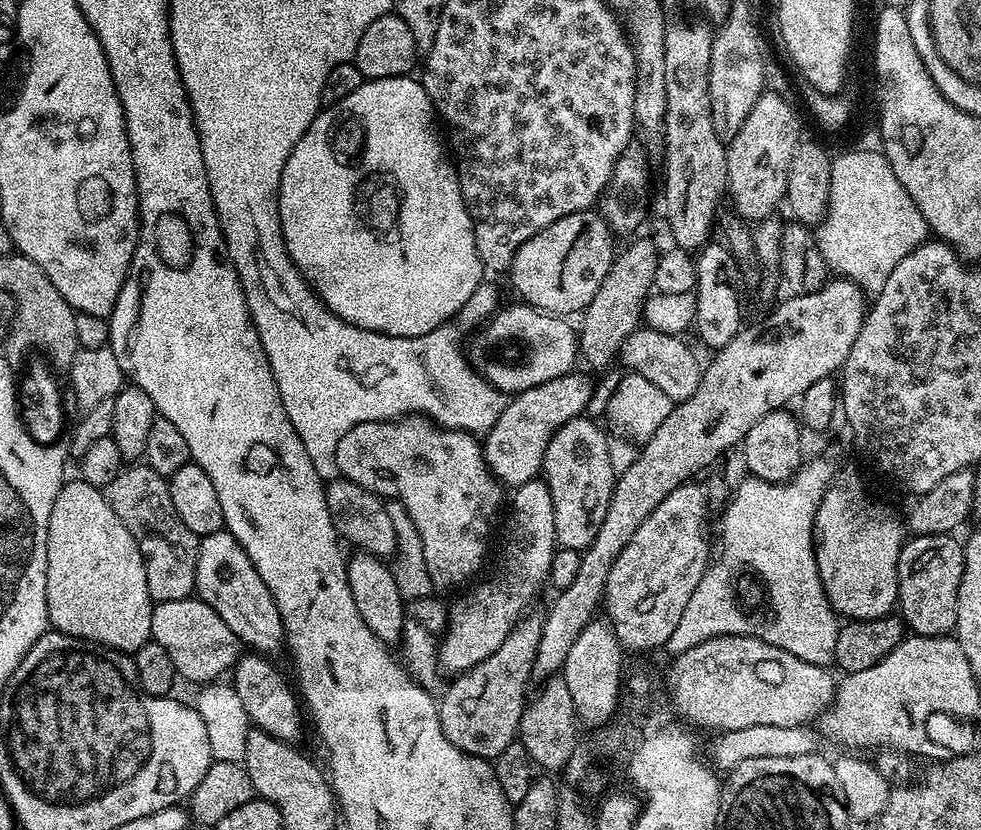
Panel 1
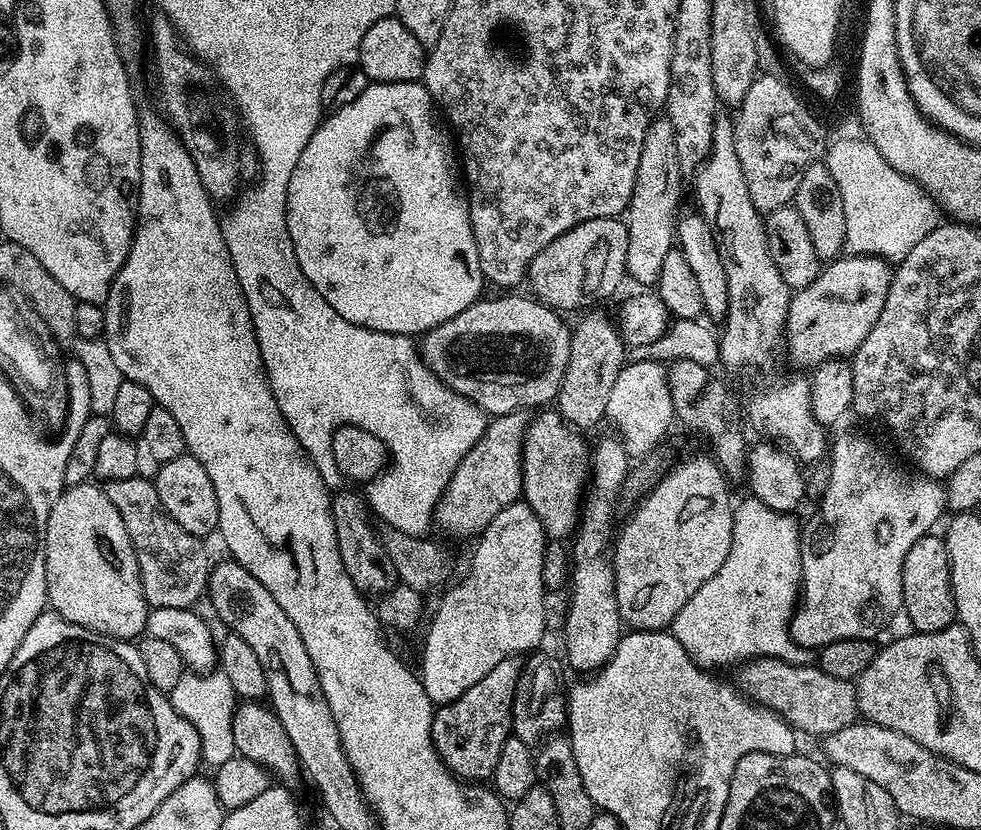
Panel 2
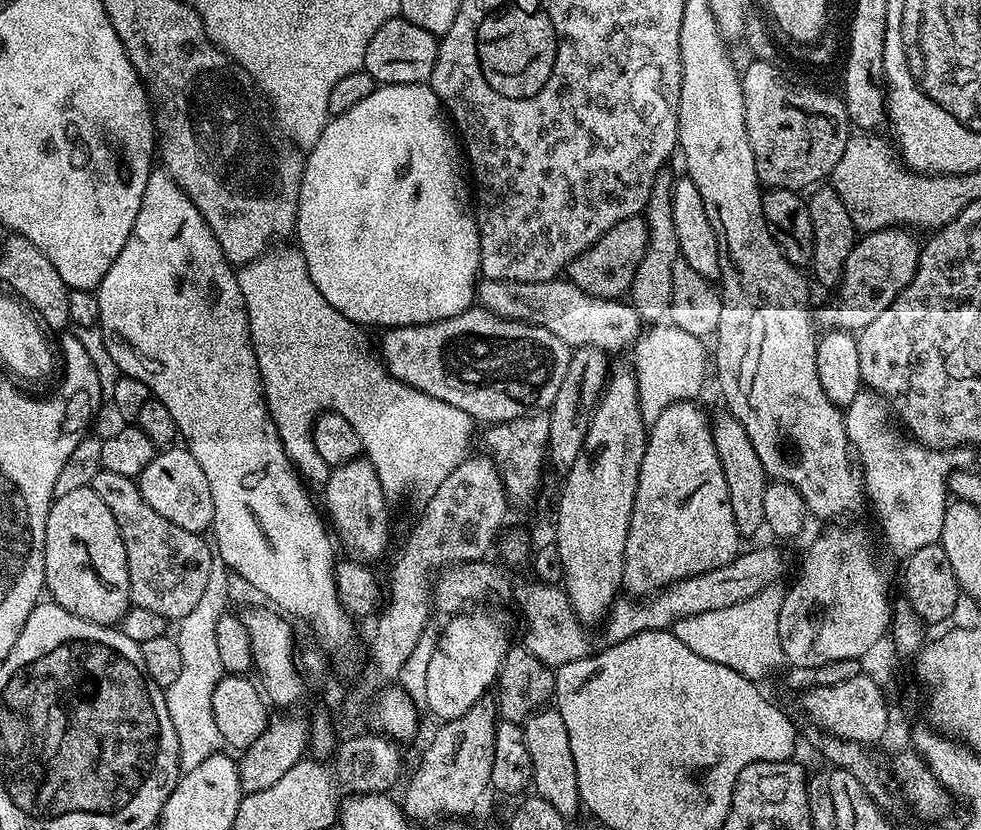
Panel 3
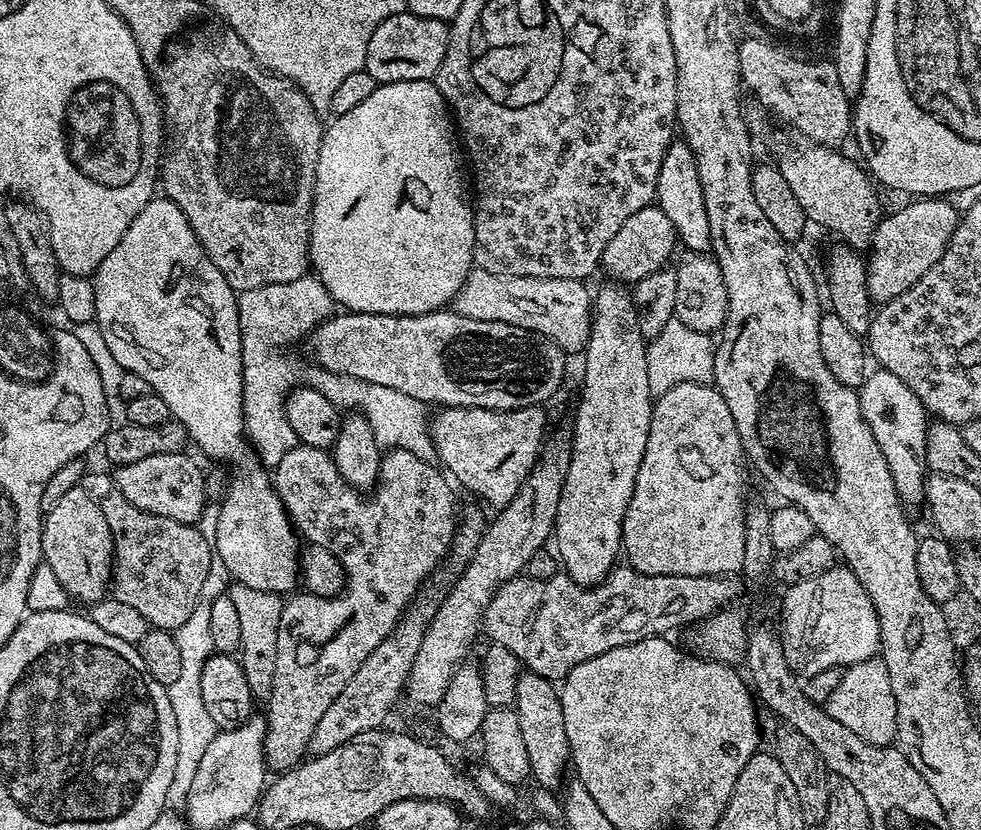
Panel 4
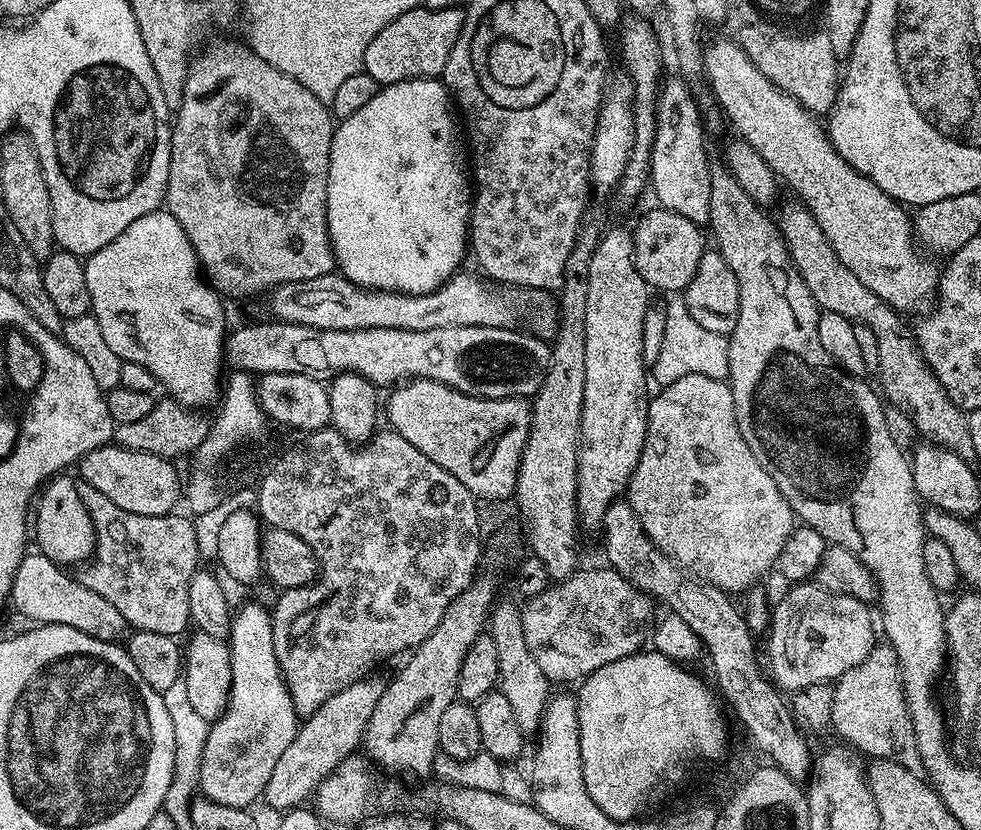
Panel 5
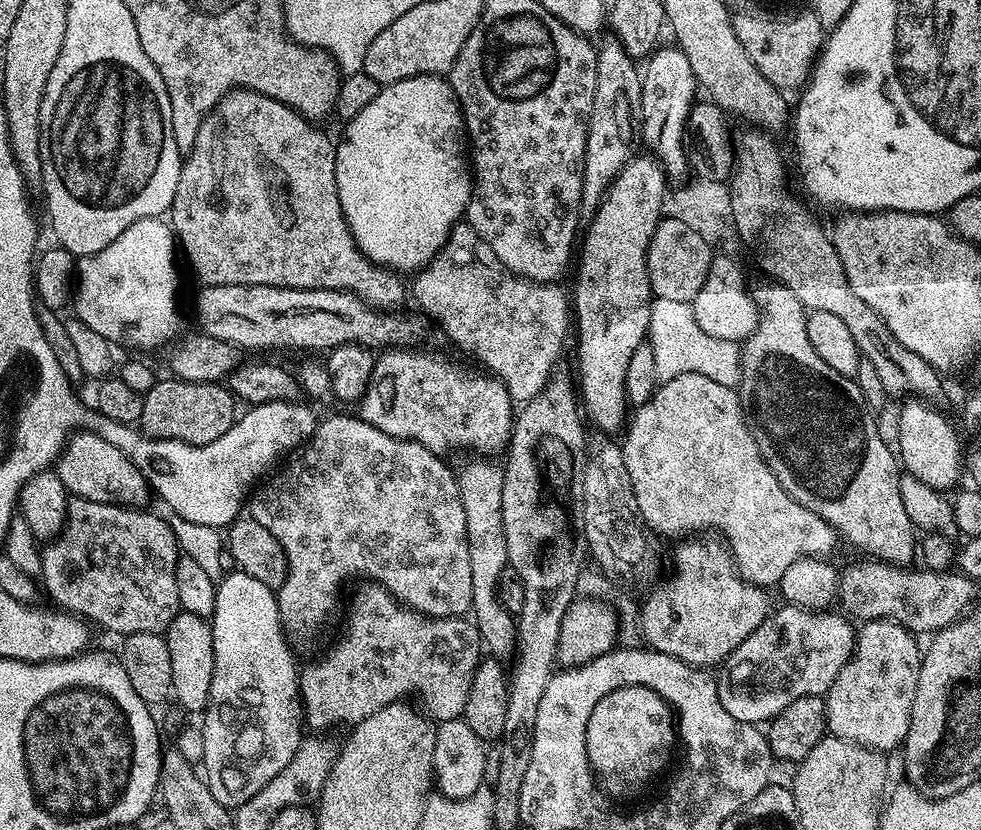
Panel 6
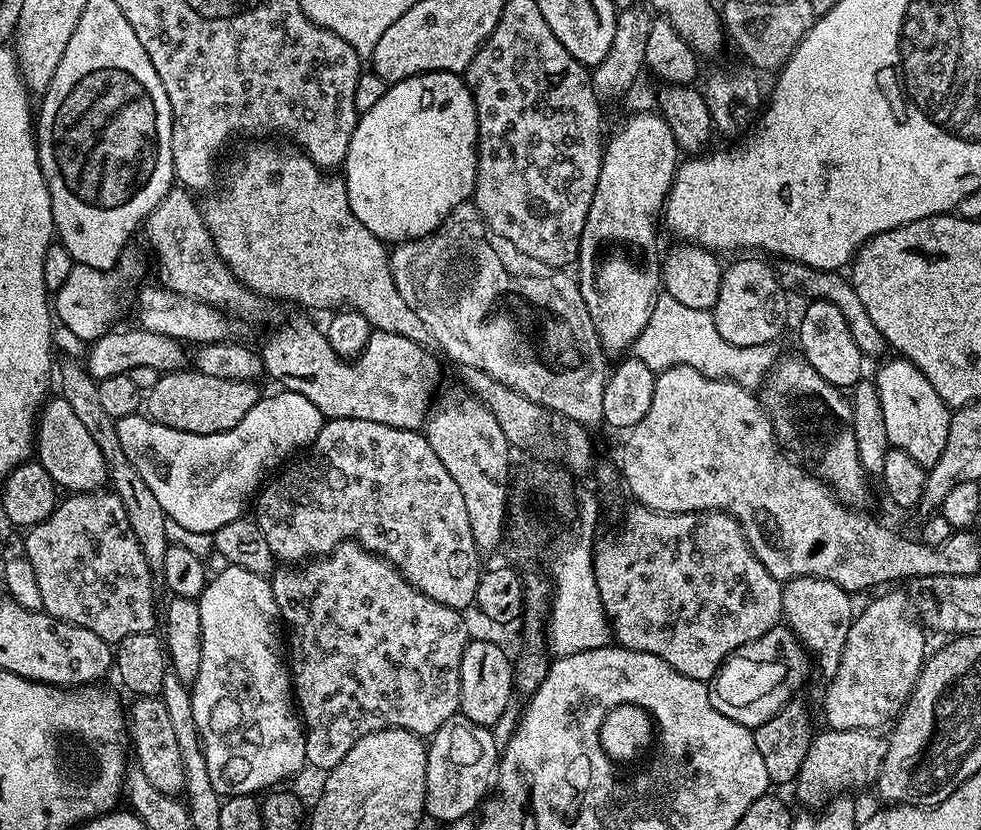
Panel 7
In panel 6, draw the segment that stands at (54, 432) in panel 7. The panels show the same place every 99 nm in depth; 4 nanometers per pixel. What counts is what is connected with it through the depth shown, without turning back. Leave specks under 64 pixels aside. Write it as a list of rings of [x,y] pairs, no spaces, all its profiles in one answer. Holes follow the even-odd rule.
[[[87,430],[73,432],[68,443],[57,456],[54,470],[62,478],[62,486],[72,496],[81,496],[90,502],[106,502],[125,506],[144,506],[150,497],[148,478],[118,446],[106,442],[98,434]]]

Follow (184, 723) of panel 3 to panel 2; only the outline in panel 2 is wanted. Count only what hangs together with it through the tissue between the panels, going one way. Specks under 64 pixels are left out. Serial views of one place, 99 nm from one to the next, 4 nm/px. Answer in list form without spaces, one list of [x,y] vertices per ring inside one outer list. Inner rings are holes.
[[[186,672],[168,697],[176,712],[198,730],[201,759],[206,764],[209,763],[212,768],[220,767],[237,753],[234,746],[233,714],[238,697],[230,678],[224,672]]]

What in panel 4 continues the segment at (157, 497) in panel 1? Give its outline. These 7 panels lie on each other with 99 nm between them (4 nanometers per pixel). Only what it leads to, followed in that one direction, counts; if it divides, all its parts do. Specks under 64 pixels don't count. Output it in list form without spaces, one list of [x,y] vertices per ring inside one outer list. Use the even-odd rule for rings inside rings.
[[[89,471],[82,477],[79,487],[86,490],[94,502],[98,502],[98,510],[106,514],[106,526],[110,526],[112,535],[112,582],[111,595],[118,602],[126,602],[133,610],[138,610],[142,618],[146,618],[149,626],[175,630],[180,628],[186,618],[194,611],[195,603],[201,593],[202,582],[209,573],[211,556],[214,548],[207,544],[196,526],[174,522],[174,518],[162,518],[158,514],[150,514],[146,510],[138,510],[134,502],[128,501],[126,494],[118,490],[115,475],[104,472]]]

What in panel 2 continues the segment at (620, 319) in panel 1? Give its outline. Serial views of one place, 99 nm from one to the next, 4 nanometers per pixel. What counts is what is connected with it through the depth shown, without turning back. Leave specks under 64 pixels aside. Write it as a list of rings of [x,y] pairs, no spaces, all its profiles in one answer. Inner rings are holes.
[[[591,312],[571,331],[570,356],[556,397],[557,412],[577,430],[592,428],[605,419],[611,387],[625,366],[626,345],[613,319]]]

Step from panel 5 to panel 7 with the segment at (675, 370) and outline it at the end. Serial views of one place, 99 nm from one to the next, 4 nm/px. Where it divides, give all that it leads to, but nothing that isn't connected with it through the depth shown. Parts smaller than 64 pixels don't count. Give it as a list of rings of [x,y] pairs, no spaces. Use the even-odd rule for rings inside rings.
[[[667,294],[657,295],[654,306],[649,311],[646,326],[634,342],[634,355],[642,362],[646,362],[646,366],[650,366],[652,372],[659,374],[674,366],[690,366],[698,370],[698,374],[706,374],[715,380],[733,380],[735,384],[741,384],[743,388],[749,390],[759,389],[763,385],[764,379],[777,363],[776,350],[771,344],[734,346],[734,342],[726,342],[726,338],[718,334],[718,326],[714,322],[711,311],[693,310],[690,306],[678,302],[678,298]]]

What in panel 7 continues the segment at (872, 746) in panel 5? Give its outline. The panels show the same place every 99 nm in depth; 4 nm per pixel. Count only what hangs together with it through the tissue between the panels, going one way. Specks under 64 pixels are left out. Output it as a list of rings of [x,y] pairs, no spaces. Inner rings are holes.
[[[888,592],[870,601],[864,613],[853,619],[838,670],[827,681],[825,725],[838,730],[880,730],[883,724],[891,725],[904,711],[924,668],[923,631],[921,621],[914,615],[913,601],[908,601],[906,593]]]

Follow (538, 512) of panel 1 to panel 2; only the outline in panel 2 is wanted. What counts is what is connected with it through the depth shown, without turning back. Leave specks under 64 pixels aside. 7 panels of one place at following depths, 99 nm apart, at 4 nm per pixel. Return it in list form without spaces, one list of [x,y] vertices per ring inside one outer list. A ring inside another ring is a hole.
[[[523,499],[514,501],[495,516],[490,526],[484,528],[478,543],[480,545],[472,552],[468,577],[456,585],[453,583],[443,593],[445,596],[441,598],[432,621],[431,616],[427,621],[428,633],[424,636],[424,649],[420,652],[418,675],[426,694],[436,706],[462,698],[474,682],[482,682],[482,678],[486,678],[486,674],[490,674],[490,670],[494,670],[494,666],[498,666],[498,662],[507,656],[520,656],[539,649],[540,639],[544,636],[546,589],[542,582],[542,554],[546,533],[542,522],[538,522],[536,511]]]

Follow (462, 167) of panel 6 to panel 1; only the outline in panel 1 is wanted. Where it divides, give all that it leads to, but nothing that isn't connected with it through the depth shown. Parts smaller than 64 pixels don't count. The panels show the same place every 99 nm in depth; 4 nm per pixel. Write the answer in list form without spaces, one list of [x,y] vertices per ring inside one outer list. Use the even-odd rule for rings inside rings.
[[[411,75],[395,76],[394,78],[378,78],[377,80],[365,79],[362,86],[358,86],[358,90],[354,90],[354,94],[346,94],[346,98],[342,98],[342,102],[331,105],[327,110],[321,110],[316,113],[314,122],[310,122],[310,126],[306,130],[306,134],[302,134],[302,138],[298,142],[298,146],[294,146],[294,150],[290,150],[290,158],[286,158],[286,166],[282,166],[282,182],[278,190],[278,210],[280,211],[280,225],[282,226],[282,234],[286,242],[286,250],[290,254],[290,258],[294,262],[294,266],[304,275],[313,292],[320,297],[320,300],[332,313],[338,318],[342,318],[347,324],[353,324],[359,328],[365,328],[371,332],[381,332],[387,336],[421,336],[427,332],[432,332],[440,324],[449,323],[460,311],[462,306],[466,306],[466,302],[470,298],[470,294],[474,294],[474,290],[485,279],[486,269],[484,264],[478,258],[478,246],[474,238],[474,230],[472,229],[472,219],[468,213],[466,202],[462,198],[462,190],[460,189],[460,179],[456,173],[456,165],[453,157],[450,155],[449,149],[446,147],[446,140],[436,133],[436,124],[438,128],[438,116],[432,107],[432,100],[426,94],[423,83],[419,79],[412,80]]]

